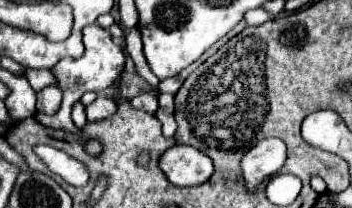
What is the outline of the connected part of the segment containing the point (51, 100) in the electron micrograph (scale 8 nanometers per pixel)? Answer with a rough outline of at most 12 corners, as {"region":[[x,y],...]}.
{"region":[[58,86],[38,92],[38,112],[54,114],[62,102]]}

